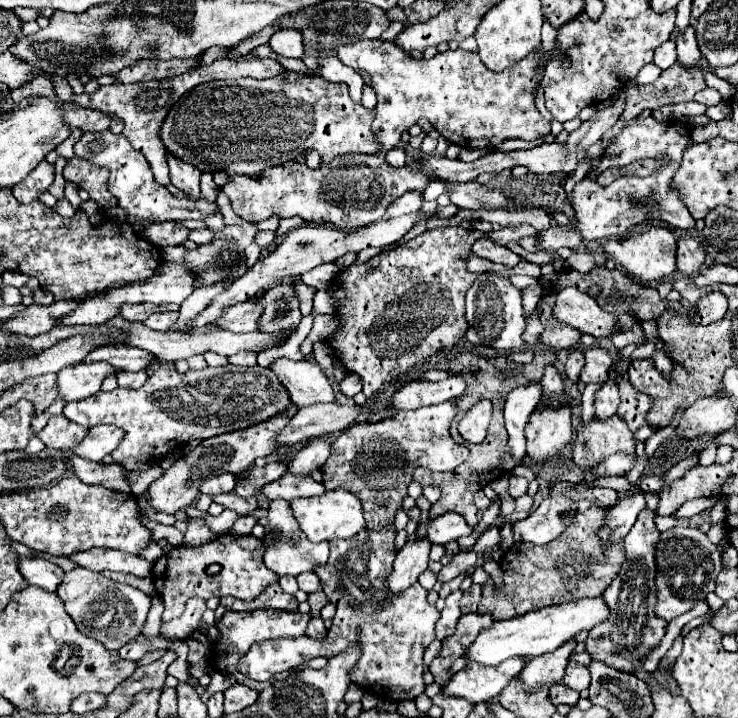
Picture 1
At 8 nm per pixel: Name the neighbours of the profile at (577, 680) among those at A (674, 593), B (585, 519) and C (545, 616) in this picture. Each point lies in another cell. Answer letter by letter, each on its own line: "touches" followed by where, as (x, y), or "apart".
A: apart
B: apart
C: apart

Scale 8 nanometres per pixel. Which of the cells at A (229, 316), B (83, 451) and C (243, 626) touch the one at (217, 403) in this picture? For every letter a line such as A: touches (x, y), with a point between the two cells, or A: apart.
A: apart
B: touches (113, 425)
C: apart

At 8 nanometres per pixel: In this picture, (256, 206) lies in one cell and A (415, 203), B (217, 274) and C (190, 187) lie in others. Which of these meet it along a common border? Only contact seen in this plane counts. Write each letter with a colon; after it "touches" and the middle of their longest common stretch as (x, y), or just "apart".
A: touches (399, 197)
B: touches (233, 208)
C: apart

